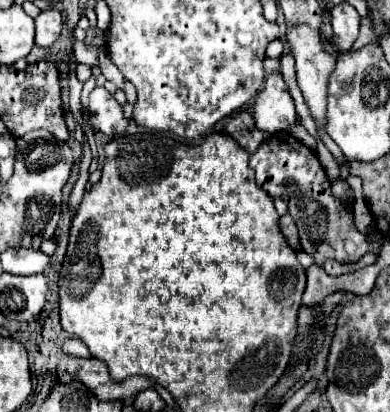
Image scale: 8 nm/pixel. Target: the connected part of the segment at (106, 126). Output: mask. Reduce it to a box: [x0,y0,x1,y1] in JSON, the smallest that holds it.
[88,87,128,135]

